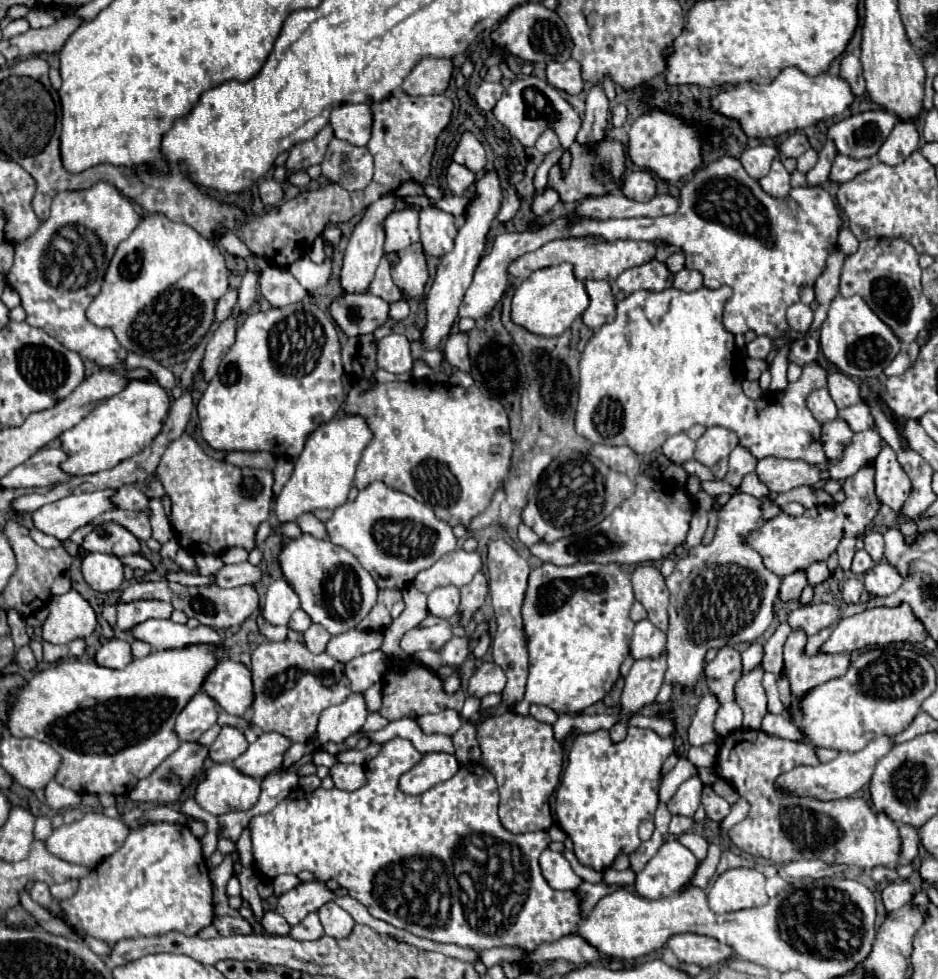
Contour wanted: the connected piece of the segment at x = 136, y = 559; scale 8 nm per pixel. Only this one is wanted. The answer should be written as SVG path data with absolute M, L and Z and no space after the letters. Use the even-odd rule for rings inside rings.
M128 555L128 557L122 557L120 561L128 567L132 567L132 569L142 569L142 571L152 571L154 569L152 563L142 555Z

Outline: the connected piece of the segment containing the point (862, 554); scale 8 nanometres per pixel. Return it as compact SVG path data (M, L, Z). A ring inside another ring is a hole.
M862 549L862 551L856 551L850 571L852 571L854 575L864 575L868 569L872 569L872 565L874 565L872 557L868 557L868 553Z

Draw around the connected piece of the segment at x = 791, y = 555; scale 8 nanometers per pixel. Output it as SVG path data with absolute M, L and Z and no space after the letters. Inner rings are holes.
M874 465L862 467L856 475L848 477L844 483L846 499L838 505L828 507L828 511L820 511L820 507L806 509L800 517L790 515L776 515L768 519L758 531L746 535L744 543L762 557L764 565L778 577L786 577L794 571L808 569L812 563L826 561L838 547L842 537L856 537L866 531L870 521L876 517L880 503L874 493Z

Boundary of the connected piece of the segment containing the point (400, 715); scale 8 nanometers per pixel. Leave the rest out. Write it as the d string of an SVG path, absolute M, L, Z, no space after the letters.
M410 663L406 667L406 671L398 671L396 667L390 667L390 671L386 673L384 677L384 691L382 691L382 709L380 709L380 715L386 717L388 721L394 721L394 719L404 719L404 717L410 717L410 719L416 719L420 715L426 715L426 713L440 713L444 709L454 709L454 711L462 711L462 705L464 705L464 691L456 691L452 695L444 693L442 689L442 683L438 679L436 673L416 665L416 663Z

